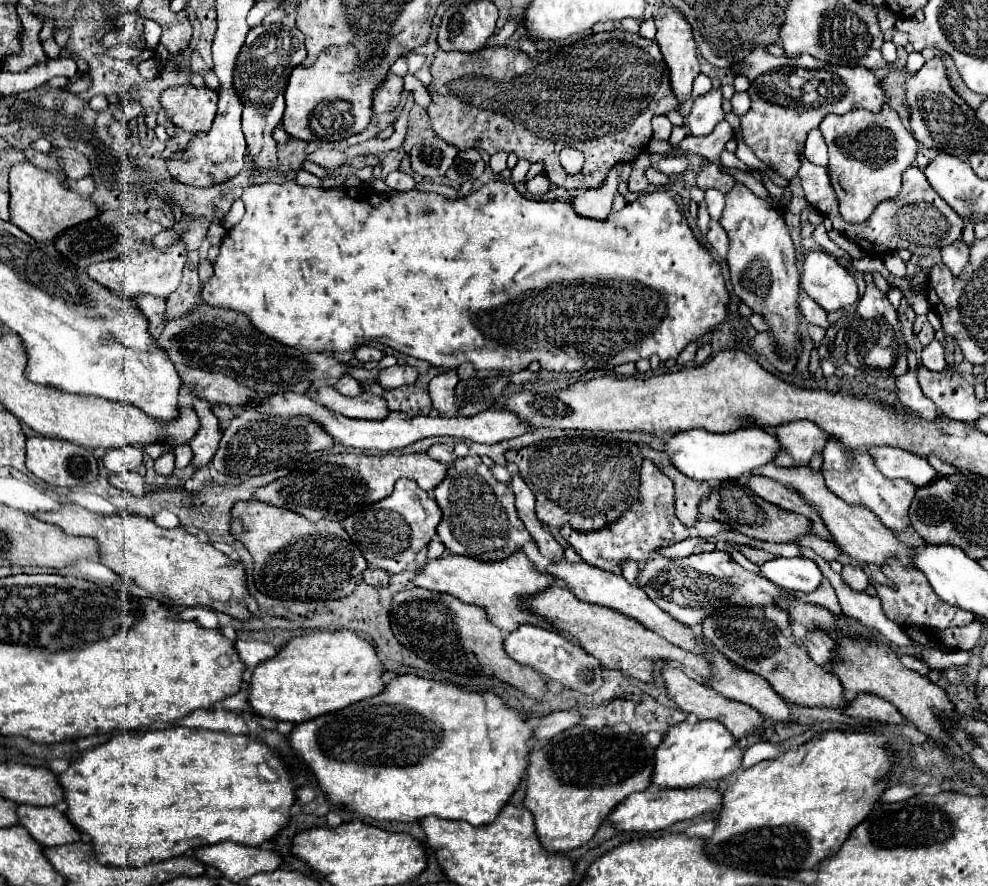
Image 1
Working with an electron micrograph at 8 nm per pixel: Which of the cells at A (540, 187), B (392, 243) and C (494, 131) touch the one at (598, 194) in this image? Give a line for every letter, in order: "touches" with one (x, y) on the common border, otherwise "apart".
A: apart
B: touches (586, 216)
C: touches (607, 177)

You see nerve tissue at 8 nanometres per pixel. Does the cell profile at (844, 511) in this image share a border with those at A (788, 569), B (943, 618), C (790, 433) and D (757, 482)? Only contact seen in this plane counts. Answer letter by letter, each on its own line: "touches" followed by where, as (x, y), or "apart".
A: apart
B: touches (898, 561)
C: touches (789, 466)
D: touches (802, 501)

